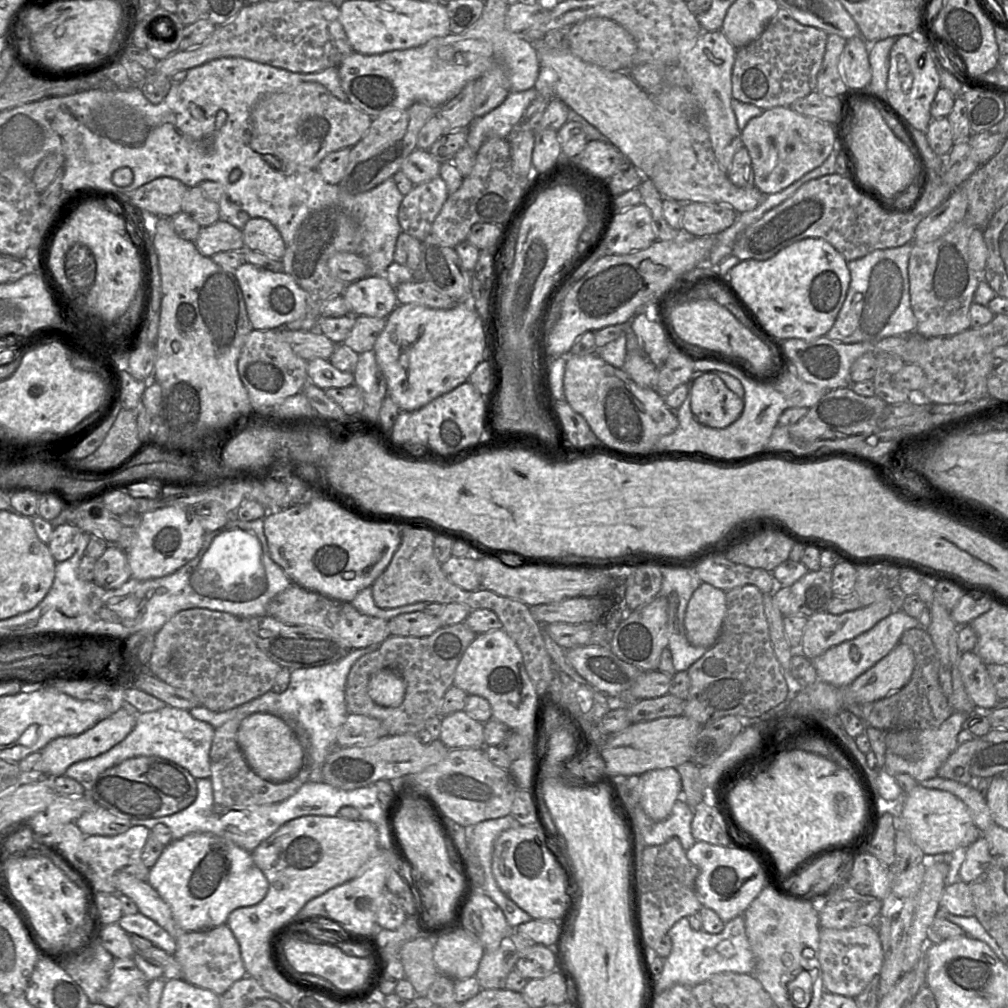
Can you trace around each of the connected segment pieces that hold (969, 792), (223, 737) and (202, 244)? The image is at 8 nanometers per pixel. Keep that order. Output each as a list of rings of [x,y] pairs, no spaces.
[[[935,776],[922,781],[920,785],[927,789],[950,792],[958,797],[968,807],[974,824],[982,834],[994,824],[985,795],[970,784],[961,784],[950,779]]]
[[[231,719],[214,731],[210,749],[210,769],[215,807],[249,807],[262,806],[282,802],[293,796],[306,782],[309,781],[309,765],[307,751],[310,738],[305,728],[298,721],[289,721],[289,726],[296,734],[301,746],[305,750],[305,765],[291,780],[273,783],[260,778],[248,765],[237,742],[237,732],[243,719]]]
[[[220,219],[210,226],[201,228],[194,243],[197,250],[206,257],[223,251],[240,251],[245,248],[242,229]]]

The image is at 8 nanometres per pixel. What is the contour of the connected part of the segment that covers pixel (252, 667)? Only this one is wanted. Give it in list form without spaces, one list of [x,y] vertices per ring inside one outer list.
[[[206,608],[182,610],[167,621],[155,635],[151,658],[145,666],[146,671],[159,680],[191,692],[201,706],[213,712],[230,710],[272,690],[276,676],[282,669],[257,647],[248,633],[246,619]]]

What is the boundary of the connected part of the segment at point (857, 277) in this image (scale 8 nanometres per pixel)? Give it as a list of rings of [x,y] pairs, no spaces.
[[[913,243],[875,250],[848,262],[851,281],[845,301],[834,325],[825,335],[844,344],[877,342],[892,336],[907,336],[916,331],[917,319],[910,303],[908,264]]]

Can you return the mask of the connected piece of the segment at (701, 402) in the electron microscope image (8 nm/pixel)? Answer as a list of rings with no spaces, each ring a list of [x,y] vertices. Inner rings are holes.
[[[704,373],[686,383],[691,391],[691,410],[698,422],[711,428],[725,428],[742,414],[744,400],[715,374]]]

